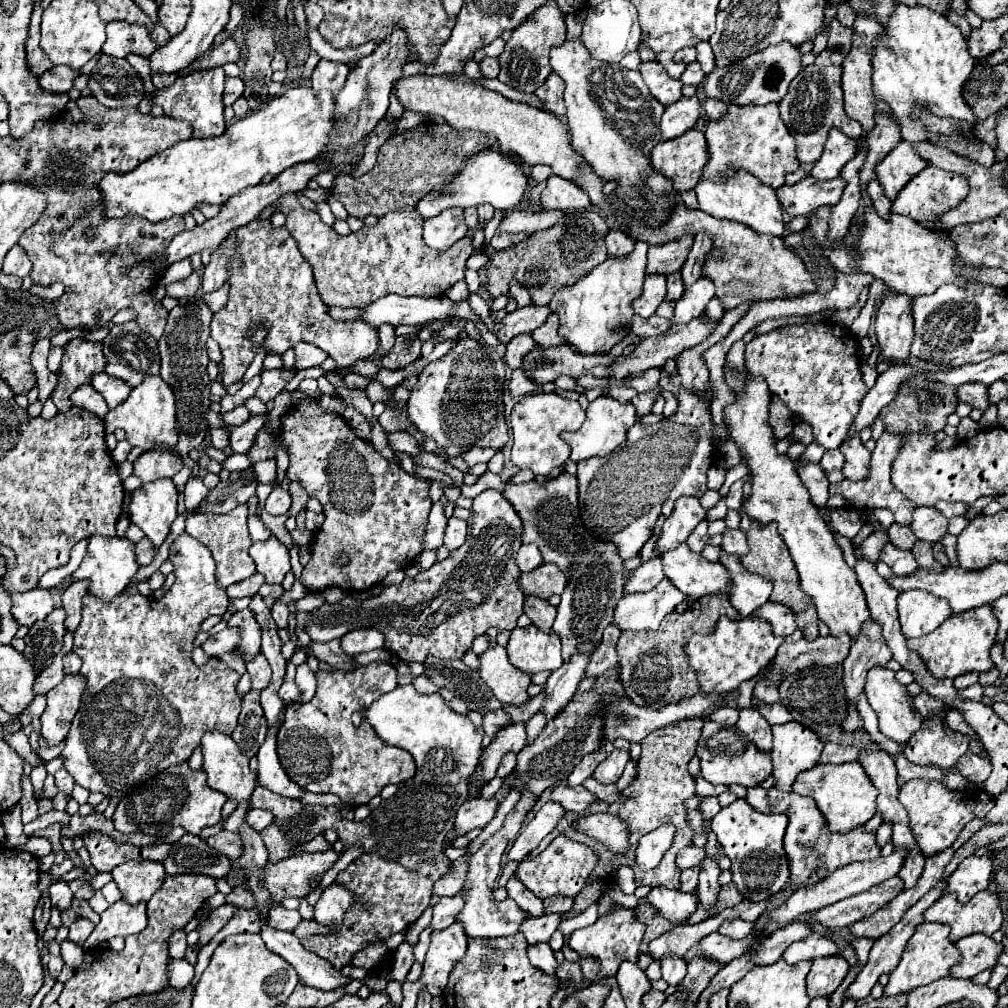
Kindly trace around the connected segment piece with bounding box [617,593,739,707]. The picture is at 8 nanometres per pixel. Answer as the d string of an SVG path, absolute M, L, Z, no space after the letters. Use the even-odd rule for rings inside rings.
M707 595L697 599L685 613L669 613L657 631L623 631L617 641L619 657L619 681L623 683L625 693L637 703L647 707L661 707L669 701L679 701L685 695L699 693L697 675L689 669L683 645L693 633L707 635L713 631L717 619L727 615L729 619L739 619L739 613L731 607L727 595Z

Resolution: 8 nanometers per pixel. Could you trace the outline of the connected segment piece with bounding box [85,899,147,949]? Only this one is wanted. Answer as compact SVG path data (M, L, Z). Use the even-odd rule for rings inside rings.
M123 899L109 905L107 911L101 913L99 925L93 929L91 937L87 939L85 949L97 947L101 941L109 941L117 935L129 937L135 933L141 933L147 927L147 915L145 915L145 903L139 905L127 905Z

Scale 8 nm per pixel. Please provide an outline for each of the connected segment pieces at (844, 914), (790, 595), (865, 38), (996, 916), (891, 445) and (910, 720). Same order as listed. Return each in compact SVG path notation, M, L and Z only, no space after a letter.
M891 877L875 887L871 887L865 893L857 893L855 897L847 897L843 901L837 901L829 907L819 909L813 913L813 917L827 925L829 929L839 929L845 925L853 925L855 921L861 921L865 917L871 917L877 909L887 905L893 897L897 897L903 891L903 879Z
M739 507L739 515L741 515L741 531L747 533L747 545L749 545L749 553L739 557L741 565L751 571L751 573L759 573L759 575L765 575L767 579L771 579L775 585L773 585L773 593L771 593L771 601L777 601L777 603L783 603L787 607L791 607L795 613L809 613L809 619L797 619L797 625L799 629L803 631L803 635L807 639L815 639L819 633L817 633L817 613L815 613L815 605L813 601L799 589L799 573L795 569L795 563L791 561L791 555L789 555L789 549L787 545L783 543L783 539L779 537L777 529L775 529L775 523L771 525L759 525L755 519L749 519L745 513L743 513L743 507Z
M857 15L855 25L853 25L853 41L851 41L851 51L847 53L845 61L843 61L843 93L845 93L845 111L849 117L853 117L855 121L861 123L863 131L869 133L875 127L873 115L875 111L883 111L883 113L891 113L891 107L885 101L879 101L873 93L871 87L871 57L873 57L873 43L879 41L879 37L883 37L881 33L881 25L865 15Z
M979 891L967 903L959 903L953 895L945 895L935 901L923 917L925 921L949 925L949 941L957 941L973 933L993 935L1003 921L999 897L989 891Z
M883 433L877 441L877 447L871 453L871 463L869 463L869 475L863 481L847 481L843 479L841 483L829 485L829 495L841 495L849 501L849 507L859 509L859 511L875 511L875 509L889 509L895 515L895 521L899 525L911 525L911 515L915 511L915 503L907 499L895 485L891 485L891 463L899 455L899 449L903 447L905 433L893 435L893 433Z
M873 667L867 675L867 685L865 685L865 693L869 699L869 705L873 707L873 711L879 717L879 729L883 735L887 735L889 739L893 739L899 745L905 745L905 741L923 725L923 717L917 713L915 705L913 705L913 697L907 693L907 687L901 685L895 679L895 673L889 671L887 667Z

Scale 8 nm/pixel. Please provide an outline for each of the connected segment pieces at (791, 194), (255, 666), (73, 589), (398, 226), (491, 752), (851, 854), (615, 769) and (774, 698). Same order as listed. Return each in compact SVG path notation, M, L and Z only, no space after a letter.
M805 177L795 185L781 185L775 189L775 195L787 215L807 217L821 205L837 205L843 187L845 183L841 177L833 181L817 181L813 177Z
M241 653L245 665L247 665L247 673L251 675L251 687L261 691L267 687L269 679L271 679L271 667L267 665L267 659L257 653L255 657L247 657L247 653Z
M73 581L63 593L63 607L67 611L65 627L67 631L75 631L81 621L81 607L83 597L89 593L89 581Z
M295 193L279 197L277 205L287 217L287 231L313 267L319 297L329 307L365 307L377 297L389 293L403 297L441 297L451 285L463 279L465 261L473 253L471 237L463 237L447 251L427 247L421 237L423 217L419 217L417 207L387 213L373 227L365 225L357 233L343 237L337 235L333 227L325 225L315 211L303 209Z
M513 723L507 725L497 733L497 739L485 749L483 753L483 781L491 781L495 777L495 771L499 767L501 757L507 751L521 751L527 743L527 733L525 733L525 723Z
M757 785L755 789L747 789L745 801L755 807L761 813L785 813L789 815L789 827L785 833L785 853L791 863L791 881L793 887L807 887L817 883L819 879L827 877L827 873L853 863L853 861L865 861L865 859L875 859L881 855L881 847L875 843L873 833L865 833L863 827L853 829L845 835L841 833L831 833L825 825L825 819L815 805L811 797L803 797L797 793L783 793L781 789L763 789Z
M615 749L603 763L599 763L599 767L593 773L593 779L597 779L603 785L615 783L621 777L627 761L629 761L629 753L621 751L621 749Z
M759 683L755 689L753 689L753 697L765 705L773 705L779 701L779 691L775 687L769 687L765 683Z

